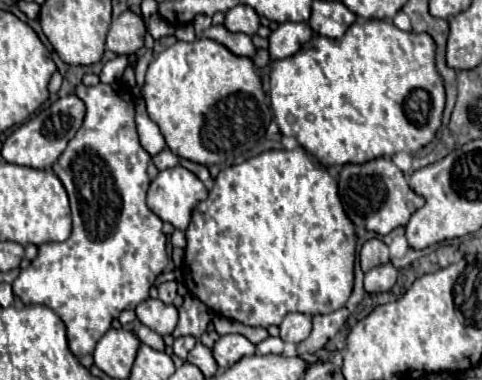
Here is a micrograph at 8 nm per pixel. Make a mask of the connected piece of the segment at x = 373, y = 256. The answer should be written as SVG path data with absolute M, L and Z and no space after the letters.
M372 238L368 240L362 250L360 250L360 266L364 272L376 268L376 266L382 266L382 264L388 264L390 258L388 258L388 246L378 240L378 238Z

